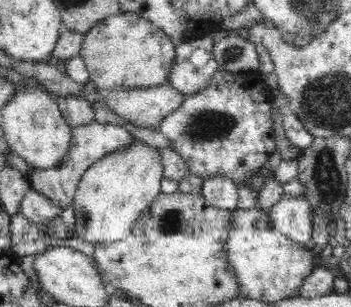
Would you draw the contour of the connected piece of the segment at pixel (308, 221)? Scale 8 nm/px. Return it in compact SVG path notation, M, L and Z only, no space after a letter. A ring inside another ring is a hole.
M283 195L268 211L272 226L305 245L314 233L315 213L306 197Z

